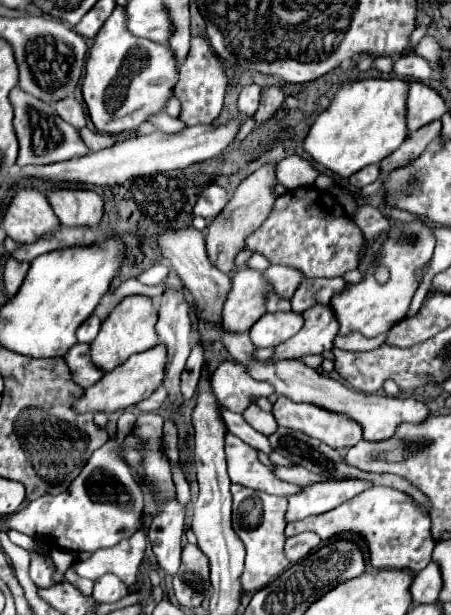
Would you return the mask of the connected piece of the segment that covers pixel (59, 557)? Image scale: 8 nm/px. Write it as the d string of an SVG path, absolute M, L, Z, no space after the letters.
M55 548L51 552L51 558L54 561L56 568L61 572L63 579L65 579L65 570L73 563L75 560L75 555L69 550L61 550L61 548Z

